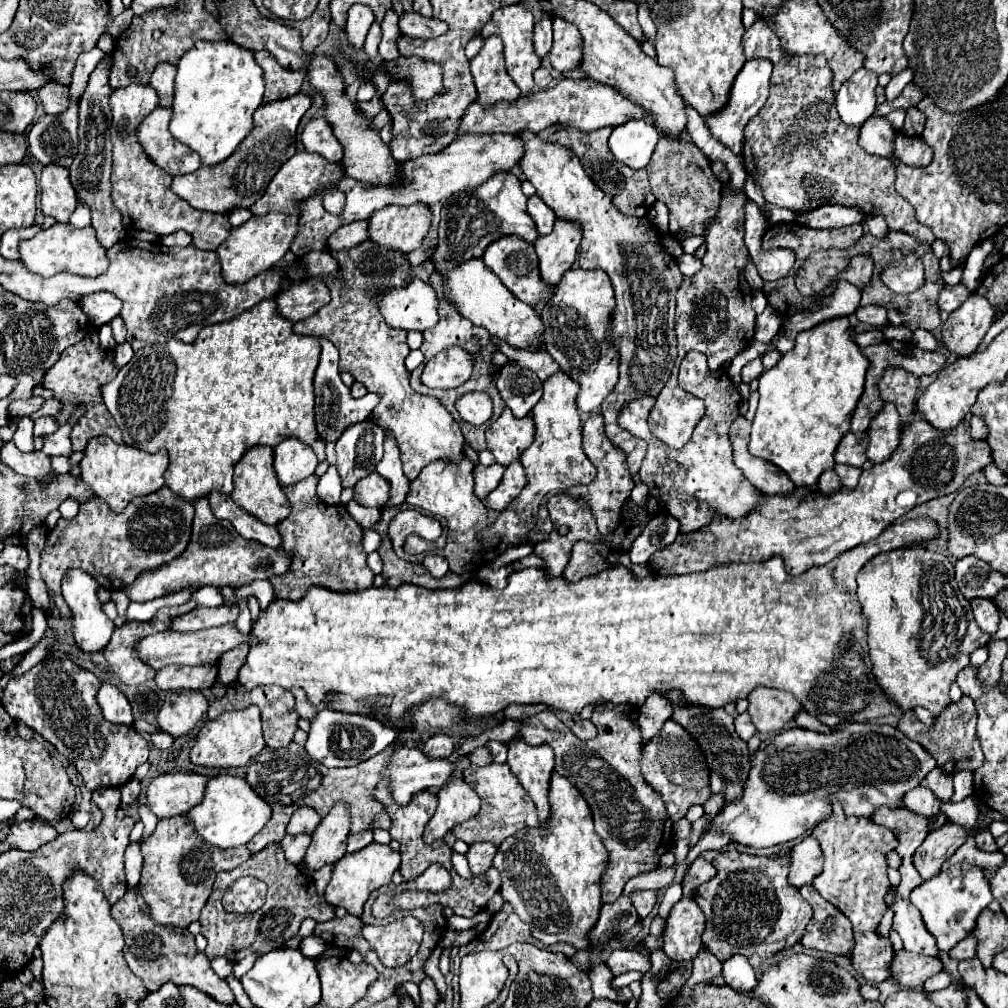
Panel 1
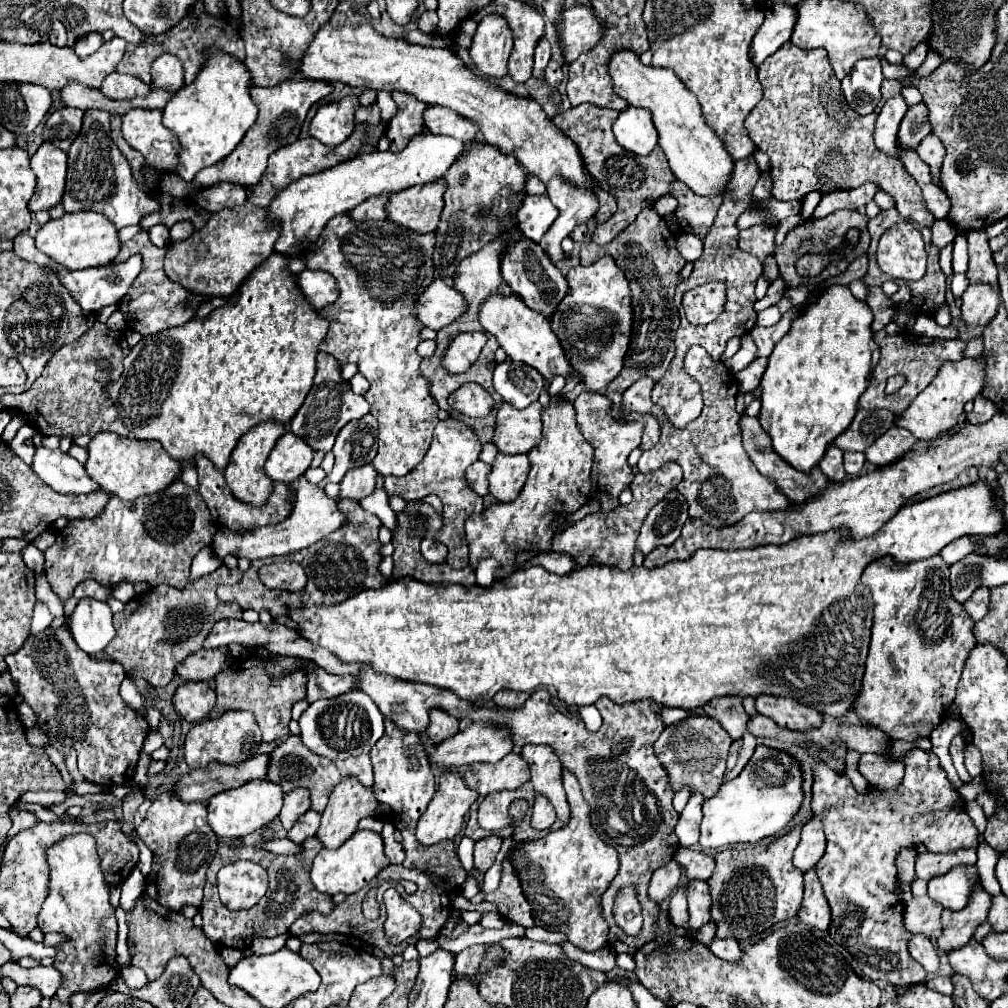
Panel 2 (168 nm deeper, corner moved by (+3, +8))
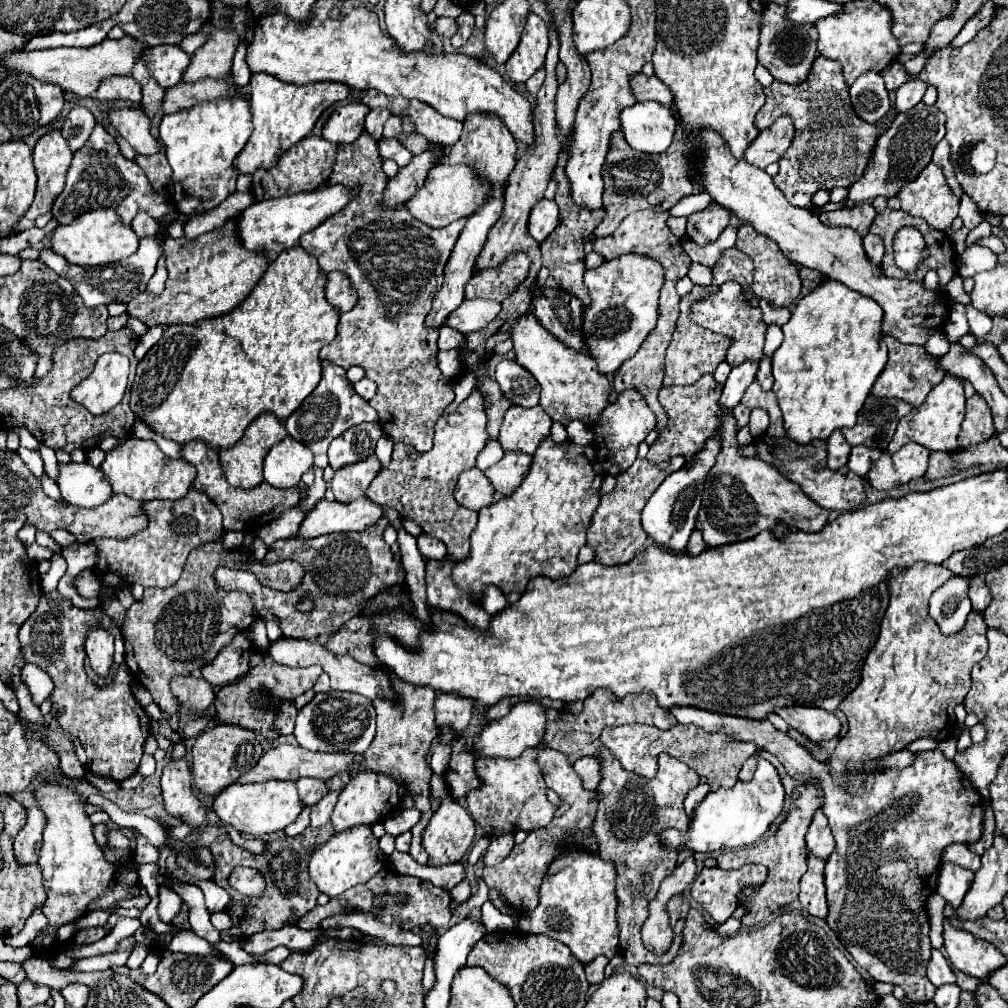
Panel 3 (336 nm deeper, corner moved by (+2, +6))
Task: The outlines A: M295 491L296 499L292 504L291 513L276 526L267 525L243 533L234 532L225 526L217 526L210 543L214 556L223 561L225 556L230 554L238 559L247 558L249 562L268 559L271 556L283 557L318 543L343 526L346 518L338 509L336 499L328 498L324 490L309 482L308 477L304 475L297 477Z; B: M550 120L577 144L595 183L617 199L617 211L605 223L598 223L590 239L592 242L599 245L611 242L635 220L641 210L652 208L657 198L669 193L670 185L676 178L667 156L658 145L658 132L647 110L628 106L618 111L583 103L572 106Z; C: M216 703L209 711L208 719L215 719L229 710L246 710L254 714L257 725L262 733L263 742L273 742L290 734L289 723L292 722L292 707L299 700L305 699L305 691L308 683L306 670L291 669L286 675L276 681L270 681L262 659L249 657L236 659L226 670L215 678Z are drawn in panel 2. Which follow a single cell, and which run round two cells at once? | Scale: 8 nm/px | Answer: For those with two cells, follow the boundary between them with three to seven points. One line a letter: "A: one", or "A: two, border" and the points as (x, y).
A: one
B: two, border (620, 111), (611, 125), (612, 135), (618, 145), (638, 155), (646, 155), (657, 144)
C: one

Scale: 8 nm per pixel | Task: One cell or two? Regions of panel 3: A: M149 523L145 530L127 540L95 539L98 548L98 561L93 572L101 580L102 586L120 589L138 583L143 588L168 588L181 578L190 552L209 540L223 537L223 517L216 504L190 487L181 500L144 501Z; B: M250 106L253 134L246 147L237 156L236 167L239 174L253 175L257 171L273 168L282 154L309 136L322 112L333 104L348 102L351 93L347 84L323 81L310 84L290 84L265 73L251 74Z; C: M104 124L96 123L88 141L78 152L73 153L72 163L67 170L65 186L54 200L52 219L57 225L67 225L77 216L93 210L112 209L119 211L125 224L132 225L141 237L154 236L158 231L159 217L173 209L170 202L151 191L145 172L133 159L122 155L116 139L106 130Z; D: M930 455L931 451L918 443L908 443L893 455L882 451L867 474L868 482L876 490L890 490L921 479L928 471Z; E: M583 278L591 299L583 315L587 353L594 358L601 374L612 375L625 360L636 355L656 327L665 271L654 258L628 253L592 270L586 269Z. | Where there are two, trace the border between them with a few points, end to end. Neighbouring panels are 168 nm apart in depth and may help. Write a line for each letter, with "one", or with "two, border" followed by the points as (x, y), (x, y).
A: one
B: one
C: two, border (156, 221), (141, 208), (133, 216), (131, 224)
D: one
E: one

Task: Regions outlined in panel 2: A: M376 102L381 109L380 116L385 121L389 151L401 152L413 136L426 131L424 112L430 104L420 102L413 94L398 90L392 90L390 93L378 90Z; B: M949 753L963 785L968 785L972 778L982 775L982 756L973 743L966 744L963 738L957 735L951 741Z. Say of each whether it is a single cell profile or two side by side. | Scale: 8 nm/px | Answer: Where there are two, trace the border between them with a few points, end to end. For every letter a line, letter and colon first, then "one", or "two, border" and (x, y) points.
A: two, border (390, 93), (396, 105), (396, 110), (385, 122)
B: two, border (966, 744), (963, 750), (963, 763), (971, 779)

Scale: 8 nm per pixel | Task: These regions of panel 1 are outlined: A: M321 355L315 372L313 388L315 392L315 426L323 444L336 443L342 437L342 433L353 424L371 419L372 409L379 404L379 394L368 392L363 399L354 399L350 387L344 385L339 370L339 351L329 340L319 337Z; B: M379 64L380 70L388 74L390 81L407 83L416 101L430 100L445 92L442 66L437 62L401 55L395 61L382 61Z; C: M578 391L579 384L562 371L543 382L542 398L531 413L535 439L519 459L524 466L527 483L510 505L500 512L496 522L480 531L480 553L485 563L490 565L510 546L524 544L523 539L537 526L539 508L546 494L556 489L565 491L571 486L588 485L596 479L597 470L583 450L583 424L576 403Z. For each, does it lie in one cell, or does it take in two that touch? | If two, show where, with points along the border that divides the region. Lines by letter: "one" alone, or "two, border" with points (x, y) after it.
A: one
B: one
C: one

